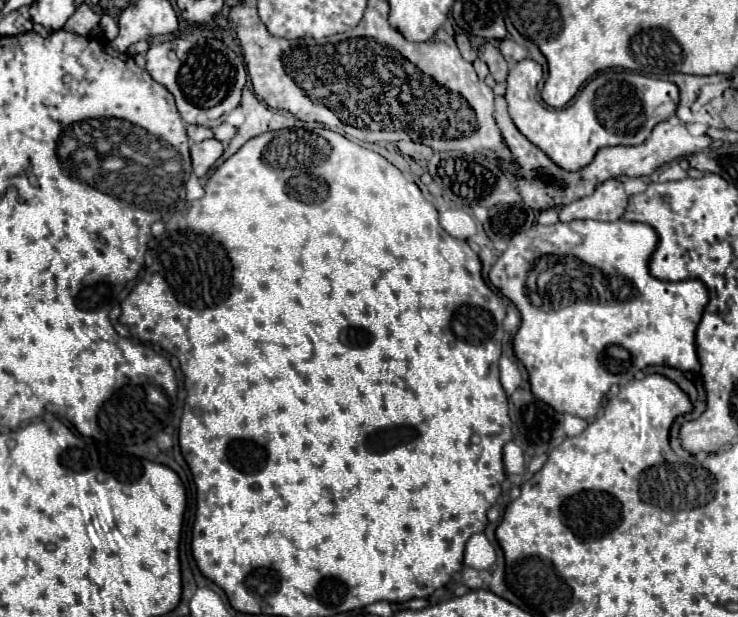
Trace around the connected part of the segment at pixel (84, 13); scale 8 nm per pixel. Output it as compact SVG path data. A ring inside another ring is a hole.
M79 4L75 14L67 20L67 24L63 28L69 32L75 32L79 36L87 36L89 30L97 24L99 24L99 14L93 14L93 10L87 4Z

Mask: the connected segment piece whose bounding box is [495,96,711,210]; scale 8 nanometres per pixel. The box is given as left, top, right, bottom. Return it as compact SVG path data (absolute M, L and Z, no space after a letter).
M495 96L495 122L501 130L503 142L509 148L515 164L515 188L521 194L523 202L531 206L533 210L549 210L549 208L561 208L569 202L575 202L583 196L589 196L593 188L609 178L617 176L629 176L629 178L639 178L639 176L649 176L657 170L657 166L671 162L681 156L689 156L695 152L701 152L705 146L711 144L707 136L691 136L683 124L671 126L669 122L661 122L653 128L651 136L639 144L639 146L607 146L601 148L595 156L595 160L585 166L579 172L567 172L559 168L541 148L531 144L513 124L513 120L507 114L507 102L503 96Z

